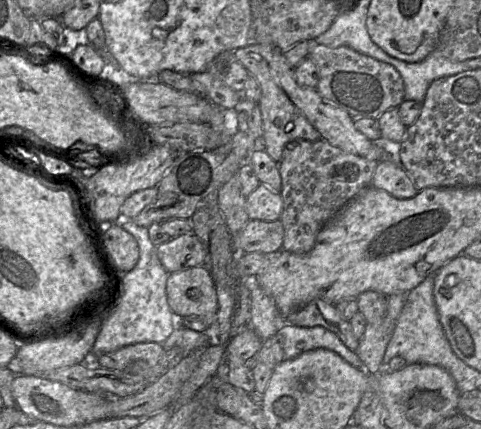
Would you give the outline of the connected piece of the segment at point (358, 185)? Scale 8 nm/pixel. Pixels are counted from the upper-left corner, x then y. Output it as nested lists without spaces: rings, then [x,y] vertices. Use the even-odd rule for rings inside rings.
[[[323,138],[288,143],[278,163],[283,201],[280,217],[284,228],[282,250],[295,254],[310,252],[321,229],[351,199],[372,185],[377,164],[377,161],[343,151]]]

